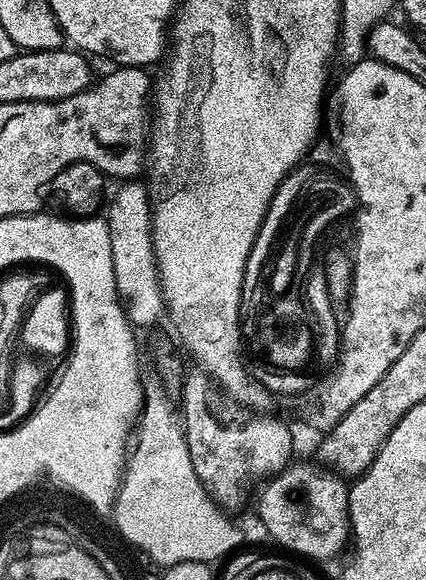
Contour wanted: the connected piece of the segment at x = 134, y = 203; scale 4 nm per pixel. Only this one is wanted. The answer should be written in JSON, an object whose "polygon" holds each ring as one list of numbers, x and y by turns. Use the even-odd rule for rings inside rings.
{"polygon":[[126,180,104,219,110,228,111,260,114,265,115,288,125,304,125,314,135,327,148,326,165,315,164,296,152,250,152,213,149,189,140,180]]}

